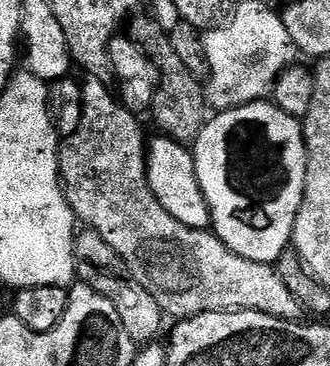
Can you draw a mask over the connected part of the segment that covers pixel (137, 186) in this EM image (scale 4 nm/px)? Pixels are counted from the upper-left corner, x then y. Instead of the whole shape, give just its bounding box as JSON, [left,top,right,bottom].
[59,77,304,321]

